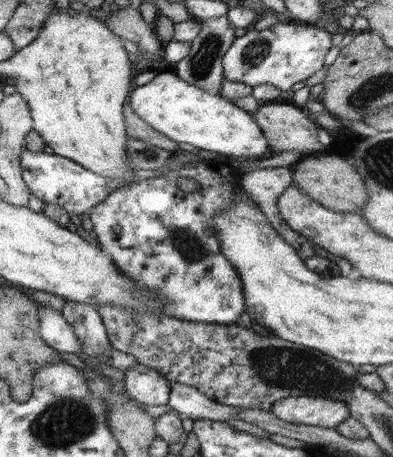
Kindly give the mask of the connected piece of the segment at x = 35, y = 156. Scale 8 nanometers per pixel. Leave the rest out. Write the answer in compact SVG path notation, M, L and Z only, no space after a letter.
M23 149L20 154L21 174L25 184L44 204L56 204L70 215L81 215L96 204L103 202L115 189L120 188L122 180L118 178L105 178L99 176L83 166L73 162L70 158L49 154L45 151L32 151Z

